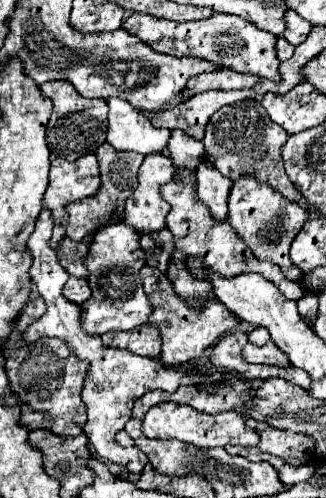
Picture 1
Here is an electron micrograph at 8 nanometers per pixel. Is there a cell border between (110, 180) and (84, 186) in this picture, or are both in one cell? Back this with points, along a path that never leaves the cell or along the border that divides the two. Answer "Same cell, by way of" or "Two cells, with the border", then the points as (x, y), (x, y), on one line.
Two cells, with the border (65, 235), (69, 220), (66, 210), (67, 205), (95, 196), (96, 192), (101, 188), (100, 167), (95, 154)

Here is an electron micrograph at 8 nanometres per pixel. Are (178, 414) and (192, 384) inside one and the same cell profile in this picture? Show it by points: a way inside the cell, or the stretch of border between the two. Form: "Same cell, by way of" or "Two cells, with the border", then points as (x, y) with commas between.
Two cells, with the border (142, 420), (151, 407), (167, 401), (191, 406), (193, 409), (203, 413), (215, 414), (222, 413), (223, 411), (238, 411), (241, 413)

